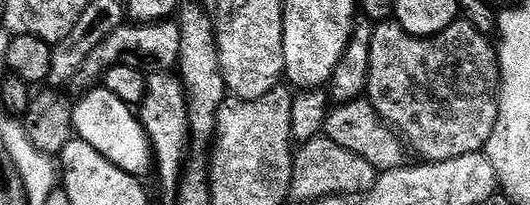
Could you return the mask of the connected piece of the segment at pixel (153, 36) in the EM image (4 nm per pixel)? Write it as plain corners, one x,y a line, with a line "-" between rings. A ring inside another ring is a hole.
176,20
124,24
118,29
110,28
102,41
87,55
75,78
76,84
85,85
83,87
96,86
112,65
132,65
142,71
173,71
178,68
181,56
181,27

